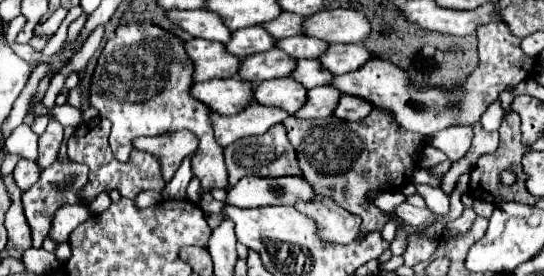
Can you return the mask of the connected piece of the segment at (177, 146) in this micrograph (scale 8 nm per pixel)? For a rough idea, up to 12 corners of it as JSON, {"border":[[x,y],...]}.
{"border":[[192,131],[138,139],[134,147],[160,161],[168,183],[180,161],[198,149]]}

